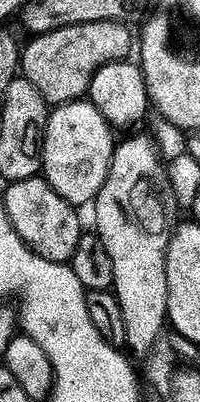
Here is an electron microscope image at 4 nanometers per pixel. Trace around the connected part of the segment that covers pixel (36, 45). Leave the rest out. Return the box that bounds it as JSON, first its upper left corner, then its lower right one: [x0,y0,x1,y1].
[21,20,136,108]

